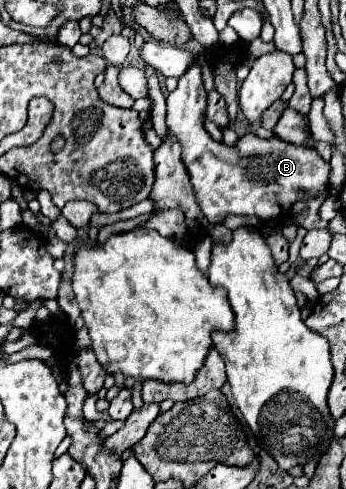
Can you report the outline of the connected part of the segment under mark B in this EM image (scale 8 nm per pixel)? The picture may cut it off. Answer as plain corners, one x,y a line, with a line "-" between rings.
194,63
190,71
180,77
178,87
168,95
166,105
166,125
182,147
182,163
194,187
196,201
210,223
218,225
226,213
254,215
262,221
280,221
298,197
312,197
328,189
330,165
316,149
290,145
278,137
260,139
252,133
238,139
236,147
216,143
204,129
207,92
202,87
200,63

